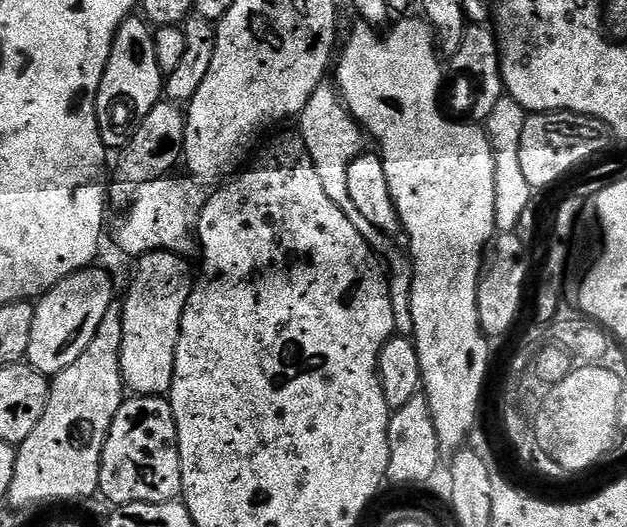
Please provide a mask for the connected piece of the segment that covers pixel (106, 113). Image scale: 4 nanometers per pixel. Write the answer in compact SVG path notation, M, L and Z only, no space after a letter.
M132 17L117 29L111 46L111 56L101 77L99 92L95 98L97 129L103 146L122 149L135 136L141 121L161 102L165 91L164 76L155 65L155 44L148 24L142 18Z

